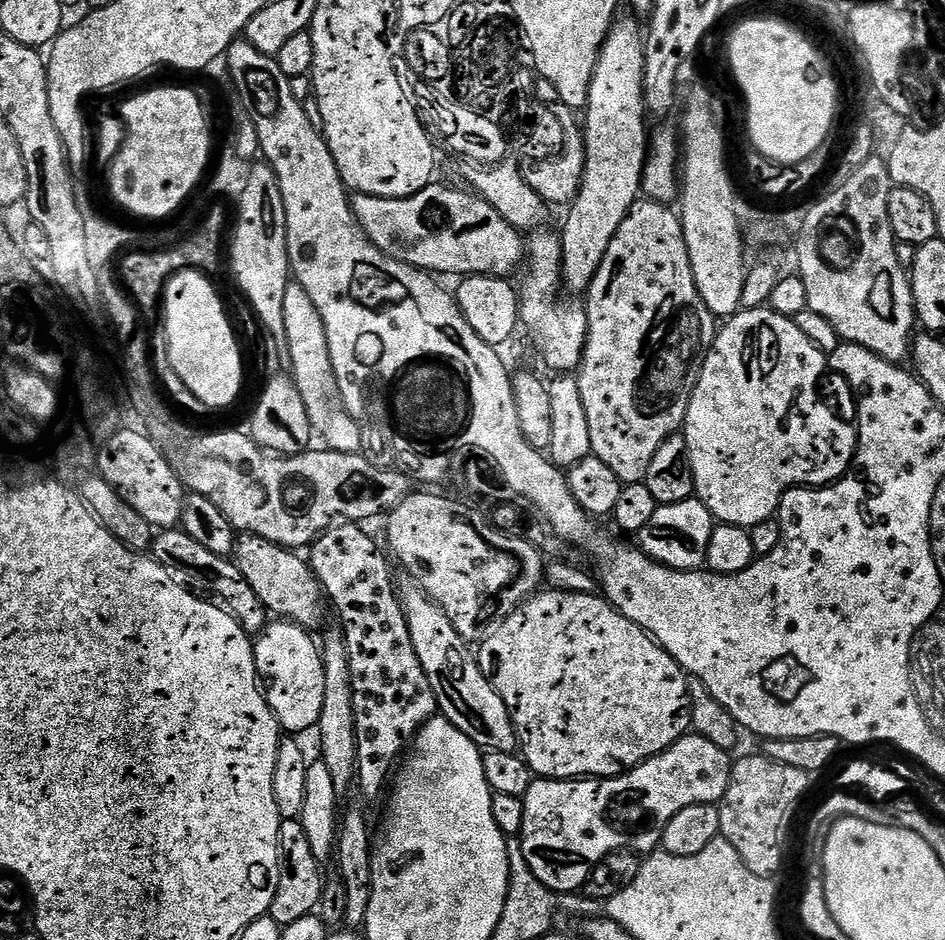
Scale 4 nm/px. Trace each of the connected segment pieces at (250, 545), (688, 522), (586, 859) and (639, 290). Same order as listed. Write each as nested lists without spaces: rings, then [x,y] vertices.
[[[248,533],[237,537],[234,553],[240,573],[273,617],[300,627],[315,628],[324,616],[326,598],[310,564],[299,556],[291,549],[284,549],[279,544],[272,544]]]
[[[698,498],[662,504],[657,507],[654,518],[650,518],[650,522],[646,522],[646,526],[642,526],[642,530],[638,533],[638,540],[640,540],[638,547],[652,560],[657,560],[659,564],[664,564],[667,568],[674,568],[678,572],[694,572],[705,567],[713,527],[714,517],[711,510]]]
[[[685,734],[681,740],[676,741],[675,744],[671,744],[666,751],[659,752],[658,755],[652,756],[649,760],[643,760],[637,768],[631,768],[631,770],[625,772],[622,776],[581,778],[579,780],[533,779],[522,797],[524,821],[521,824],[518,842],[520,842],[520,852],[524,855],[524,859],[522,859],[523,863],[526,865],[527,870],[531,872],[533,878],[544,884],[549,891],[557,894],[575,893],[577,890],[583,889],[584,885],[588,882],[588,876],[591,874],[592,869],[602,863],[611,852],[627,850],[637,854],[651,854],[661,847],[666,826],[670,822],[670,818],[674,818],[674,814],[678,814],[678,810],[686,810],[686,806],[694,806],[695,804],[716,804],[723,800],[728,789],[728,783],[730,782],[732,765],[733,761],[730,759],[729,753],[723,752],[718,746],[714,746],[714,742],[706,742],[706,738],[695,734]]]
[[[647,198],[637,200],[636,205],[630,209],[627,218],[622,222],[622,226],[618,226],[618,234],[614,234],[610,242],[610,250],[606,250],[606,258],[602,258],[602,266],[598,266],[598,274],[594,274],[594,282],[586,293],[586,307],[588,309],[588,337],[584,347],[584,359],[580,361],[578,369],[578,379],[582,406],[586,406],[586,422],[590,425],[592,455],[606,462],[610,470],[614,470],[621,485],[638,484],[646,478],[650,470],[650,462],[654,462],[654,454],[658,454],[658,446],[662,446],[662,442],[675,437],[675,432],[677,435],[681,431],[692,391],[698,382],[704,360],[708,357],[708,351],[712,349],[712,343],[715,342],[718,331],[717,317],[713,316],[712,311],[704,305],[696,289],[680,217],[669,205],[658,204]]]

